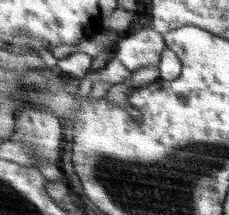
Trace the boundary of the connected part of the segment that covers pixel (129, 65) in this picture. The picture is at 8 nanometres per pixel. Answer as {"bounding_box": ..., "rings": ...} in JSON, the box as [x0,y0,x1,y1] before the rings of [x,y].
{"bounding_box":[111,26,166,72],"rings":[[[149,26],[123,34],[114,45],[111,56],[132,72],[139,67],[157,65],[162,51],[166,48],[163,34]]]}

